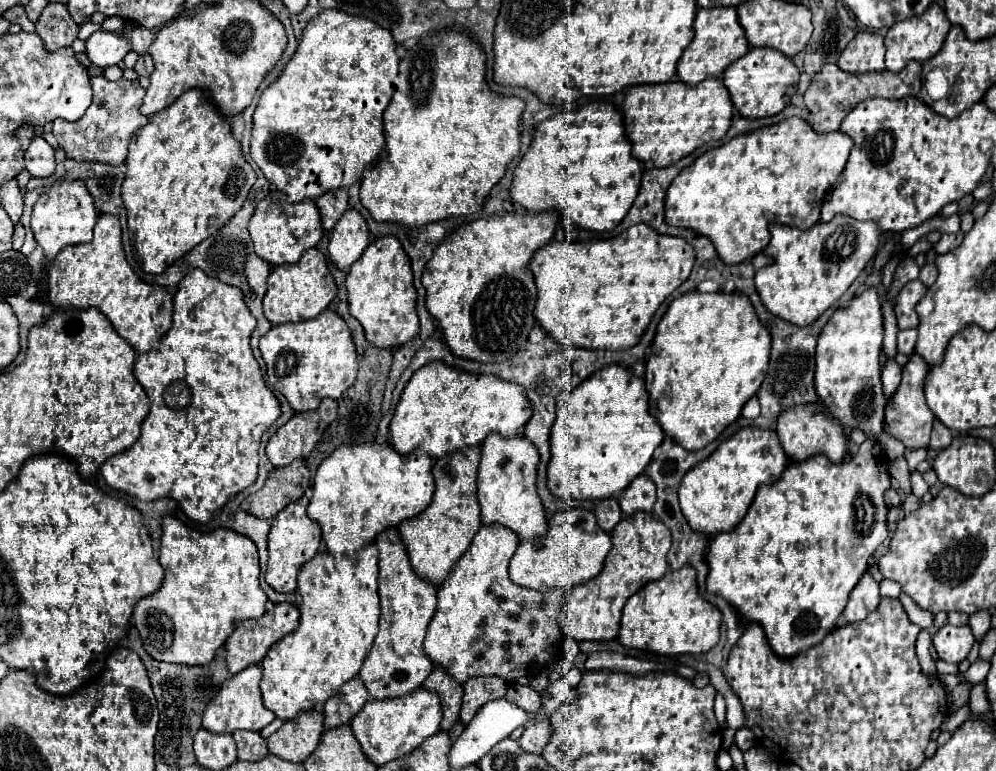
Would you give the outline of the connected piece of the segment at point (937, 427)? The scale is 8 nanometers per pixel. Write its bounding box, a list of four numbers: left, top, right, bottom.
[929,421,951,451]

